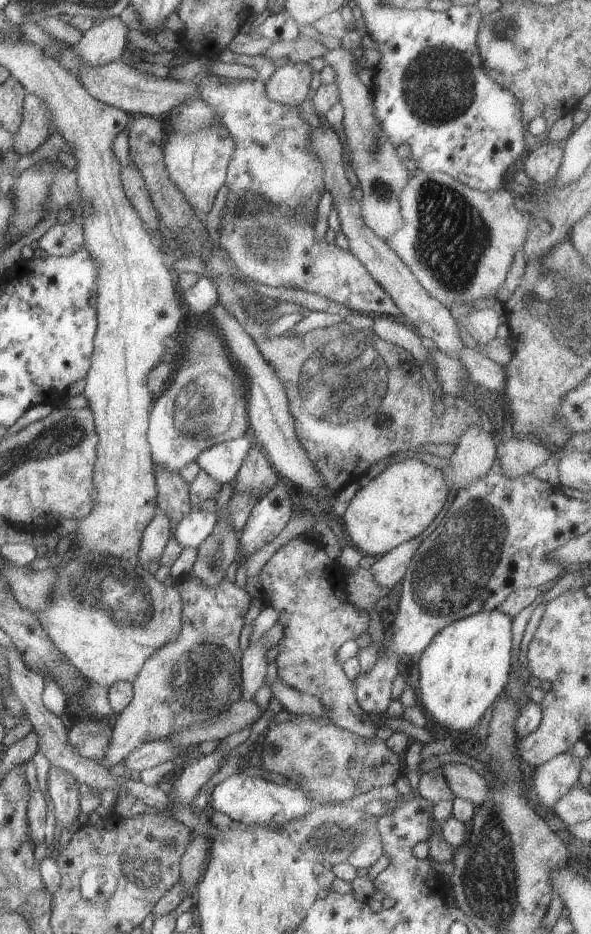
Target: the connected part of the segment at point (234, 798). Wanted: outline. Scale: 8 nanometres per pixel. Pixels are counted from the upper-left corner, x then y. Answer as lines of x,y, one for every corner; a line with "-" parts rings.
234,773
219,783
211,792
209,808
229,816
236,823
244,825
282,826
288,821
299,819
316,810
317,806
304,794
303,790
292,789
286,785
267,782
262,777
246,777

